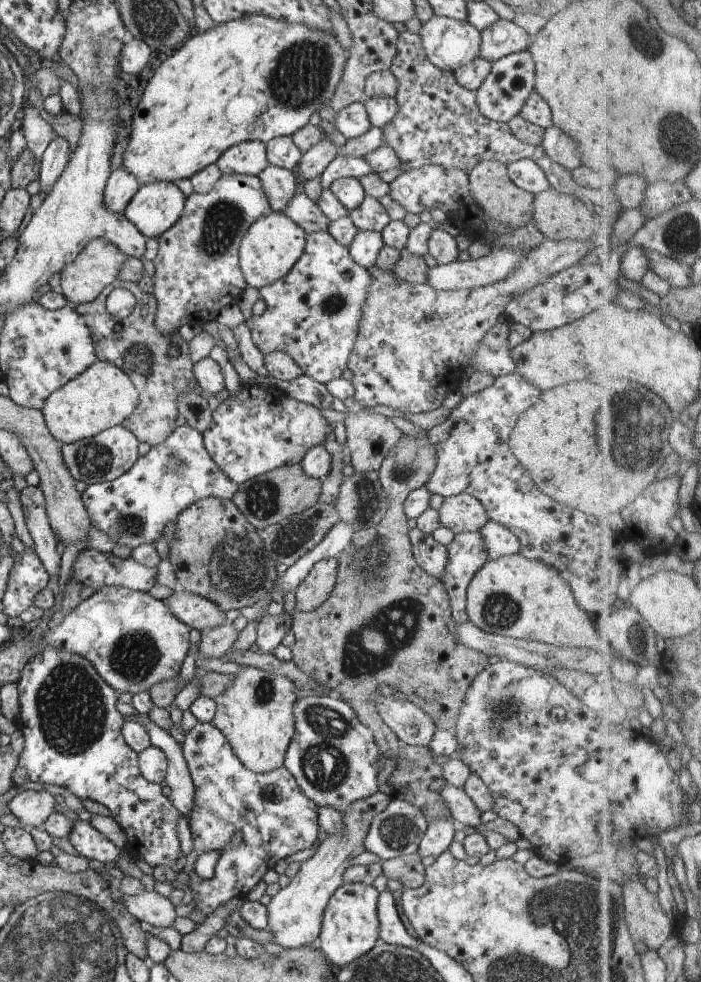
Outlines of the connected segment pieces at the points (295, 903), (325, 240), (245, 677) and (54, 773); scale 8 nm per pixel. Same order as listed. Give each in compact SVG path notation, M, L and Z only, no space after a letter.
M378 790L372 796L354 801L341 814L343 834L323 834L313 856L299 863L298 872L285 888L272 897L267 905L268 930L273 942L284 948L294 949L311 943L319 936L323 912L334 891L342 885L343 874L350 867L350 860L365 851L365 838L373 818L390 804L391 799Z
M328 231L307 233L305 239L302 256L299 256L294 268L280 280L259 289L266 308L262 314L252 315L245 324L250 329L256 348L263 355L274 351L285 352L298 363L304 375L325 385L342 376L347 367L358 334L362 305L368 294L371 275L367 269L354 262L349 248L336 242Z
M248 666L234 674L233 683L215 698L217 709L212 724L226 737L234 754L249 771L267 773L283 766L286 751L295 733L296 688L295 682L289 678Z
M44 645L24 665L17 680L20 712L14 720L16 728L24 735L24 752L19 756L18 766L13 772L13 784L26 782L54 783L64 786L81 800L96 800L104 804L112 818L125 830L127 843L124 850L134 860L144 860L152 868L166 866L180 873L187 863L180 850L178 818L181 812L168 796L162 793L163 784L144 778L139 769L139 753L126 744L122 736L124 717L116 709L114 689L100 676L94 665L83 656L66 649Z

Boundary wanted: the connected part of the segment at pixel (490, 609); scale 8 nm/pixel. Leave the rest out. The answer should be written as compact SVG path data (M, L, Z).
M519 552L484 563L484 566L476 572L467 586L465 607L470 622L484 632L516 639L544 638L544 641L550 640L550 636L552 636L552 642L556 642L556 645L558 645L558 640L560 642L574 640L574 648L587 649L604 662L611 660L613 646L607 647L605 640L599 637L594 617L580 608L569 582L563 578L559 570L542 561L526 558Z

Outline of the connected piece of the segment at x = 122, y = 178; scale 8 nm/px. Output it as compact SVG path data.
M123 168L112 171L104 189L104 202L107 210L122 215L139 187L137 178Z

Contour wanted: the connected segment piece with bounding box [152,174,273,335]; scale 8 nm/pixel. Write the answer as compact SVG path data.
M223 174L210 192L192 193L186 198L182 216L158 237L158 254L153 260L152 294L157 302L155 324L161 335L178 333L179 328L198 318L216 321L222 309L239 304L242 291L248 286L239 265L241 242L249 226L272 211L260 180L254 175Z

